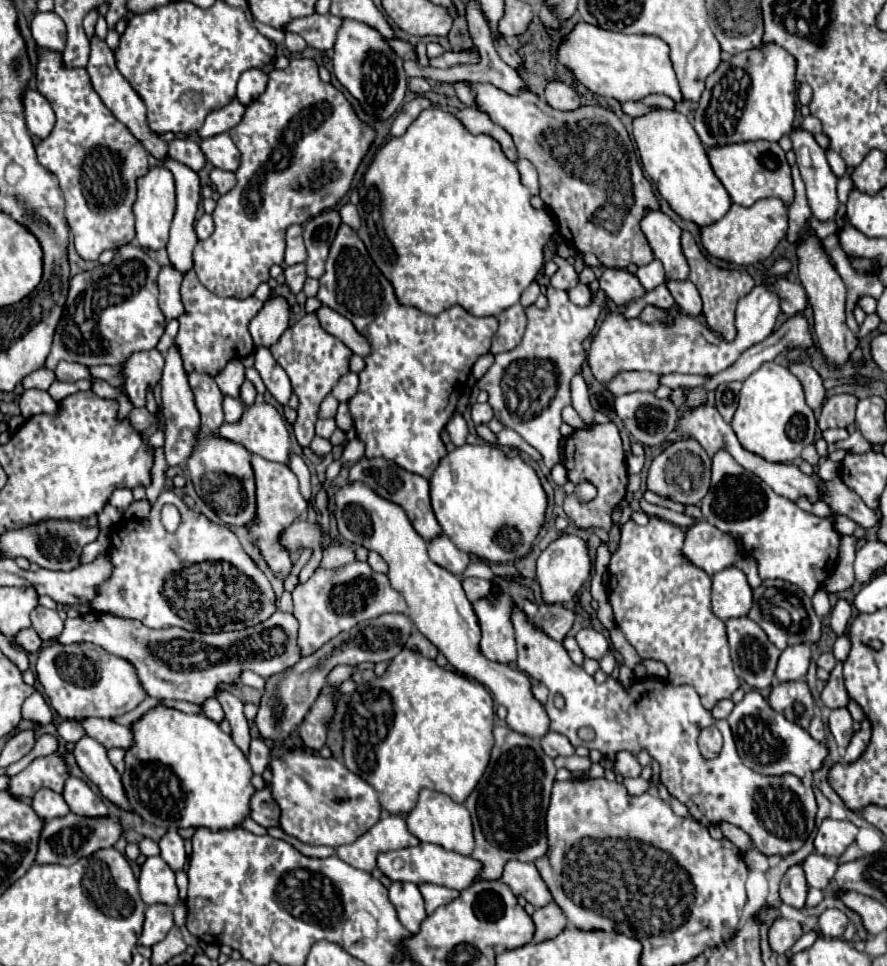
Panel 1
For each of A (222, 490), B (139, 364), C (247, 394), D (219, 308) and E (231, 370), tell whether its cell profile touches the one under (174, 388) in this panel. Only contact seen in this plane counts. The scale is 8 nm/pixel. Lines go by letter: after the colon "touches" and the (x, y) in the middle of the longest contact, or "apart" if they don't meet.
A: touches (194, 447)
B: touches (163, 368)
C: apart
D: touches (180, 358)
E: apart

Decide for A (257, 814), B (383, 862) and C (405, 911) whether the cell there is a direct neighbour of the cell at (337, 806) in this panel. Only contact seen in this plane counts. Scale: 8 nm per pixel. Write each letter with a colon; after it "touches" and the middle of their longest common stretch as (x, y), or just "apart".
A: touches (277, 805)
B: apart
C: apart

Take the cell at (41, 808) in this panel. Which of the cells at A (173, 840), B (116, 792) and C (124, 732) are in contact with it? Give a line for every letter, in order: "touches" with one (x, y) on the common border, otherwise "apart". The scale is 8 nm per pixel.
A: apart
B: apart
C: apart

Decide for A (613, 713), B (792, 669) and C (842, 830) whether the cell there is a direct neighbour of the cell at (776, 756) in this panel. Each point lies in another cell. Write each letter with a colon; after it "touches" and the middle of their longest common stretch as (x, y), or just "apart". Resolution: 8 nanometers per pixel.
A: touches (748, 766)
B: apart
C: apart

